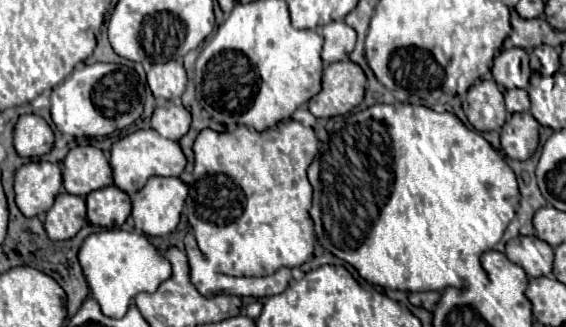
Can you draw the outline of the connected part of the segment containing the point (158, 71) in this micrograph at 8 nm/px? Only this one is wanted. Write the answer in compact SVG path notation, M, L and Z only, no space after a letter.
M178 61L154 65L148 71L148 85L156 99L178 101L186 89L186 71Z

